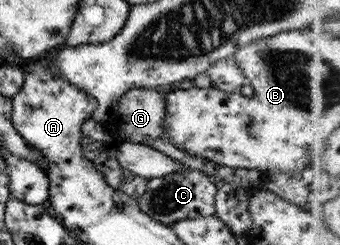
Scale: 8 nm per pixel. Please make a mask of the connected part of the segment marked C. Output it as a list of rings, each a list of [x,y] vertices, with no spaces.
[[[187,169],[168,176],[147,179],[145,193],[137,198],[140,212],[144,212],[155,222],[172,225],[178,220],[196,216],[210,216],[214,212],[215,184],[212,177]]]

